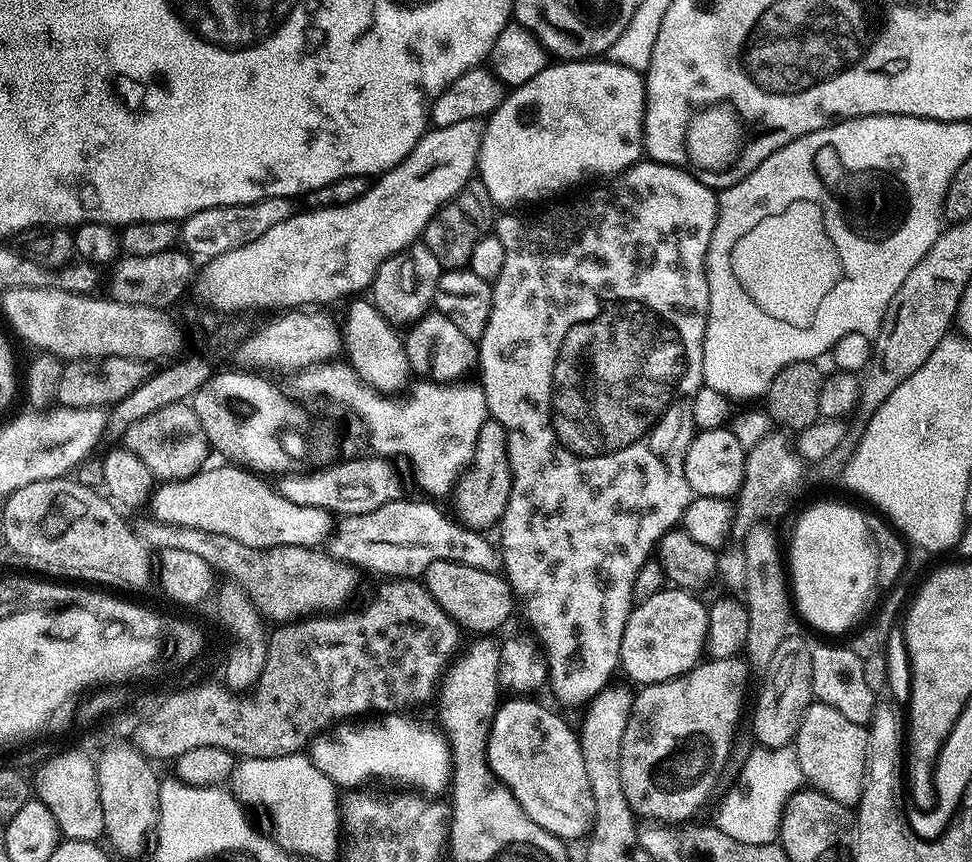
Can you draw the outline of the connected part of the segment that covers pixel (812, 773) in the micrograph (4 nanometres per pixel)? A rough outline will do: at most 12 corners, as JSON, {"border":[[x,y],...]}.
{"border":[[813,702],[794,751],[805,781],[860,803],[868,729]]}

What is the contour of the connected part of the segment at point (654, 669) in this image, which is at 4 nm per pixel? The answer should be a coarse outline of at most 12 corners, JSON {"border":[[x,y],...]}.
{"border":[[666,586],[622,630],[620,668],[633,685],[701,663],[708,610]]}

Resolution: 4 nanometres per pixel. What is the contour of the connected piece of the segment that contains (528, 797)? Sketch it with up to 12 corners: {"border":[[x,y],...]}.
{"border":[[508,698],[488,765],[542,830],[583,841],[594,798],[580,737]]}

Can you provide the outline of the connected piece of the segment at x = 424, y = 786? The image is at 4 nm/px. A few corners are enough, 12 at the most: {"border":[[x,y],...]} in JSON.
{"border":[[401,713],[339,721],[310,744],[337,787],[451,781],[444,734]]}

